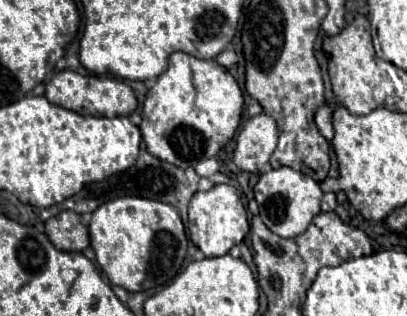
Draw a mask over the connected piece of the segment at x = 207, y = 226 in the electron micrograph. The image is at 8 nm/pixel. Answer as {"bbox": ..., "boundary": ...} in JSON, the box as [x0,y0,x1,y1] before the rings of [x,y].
{"bbox":[189,184,249,256],"boundary":[[[217,184],[207,192],[195,192],[189,202],[189,236],[205,256],[223,256],[249,234],[247,212],[237,190],[229,184]]]}

